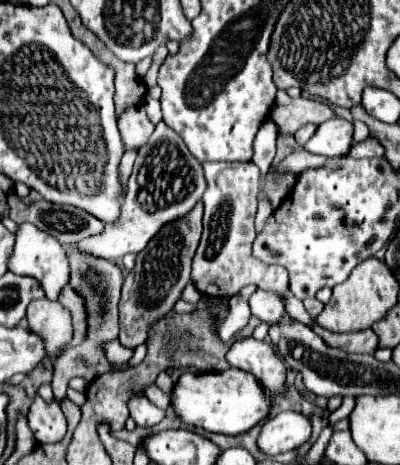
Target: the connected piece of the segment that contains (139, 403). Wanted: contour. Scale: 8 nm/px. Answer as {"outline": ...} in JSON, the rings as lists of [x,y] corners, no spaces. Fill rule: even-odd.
{"outline":[[[140,391],[136,395],[132,395],[132,399],[128,401],[128,409],[130,409],[130,417],[136,421],[136,425],[150,427],[164,419],[164,411],[158,409],[156,405],[152,405],[148,401],[148,397]]]}

